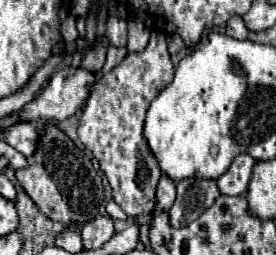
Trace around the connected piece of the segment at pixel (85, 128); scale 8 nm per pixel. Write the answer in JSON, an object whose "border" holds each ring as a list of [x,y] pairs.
{"border":[[[151,33],[149,45],[145,47],[145,51],[141,53],[129,53],[113,71],[109,71],[107,75],[103,75],[97,85],[93,87],[85,109],[81,113],[79,119],[79,139],[81,143],[95,155],[95,159],[99,161],[101,169],[105,171],[109,185],[113,189],[113,199],[115,203],[129,215],[129,217],[141,217],[153,211],[155,203],[155,187],[159,183],[161,177],[161,169],[143,137],[143,121],[145,121],[145,113],[149,103],[173,81],[173,63],[167,51],[167,41],[165,41],[165,33]]]}

